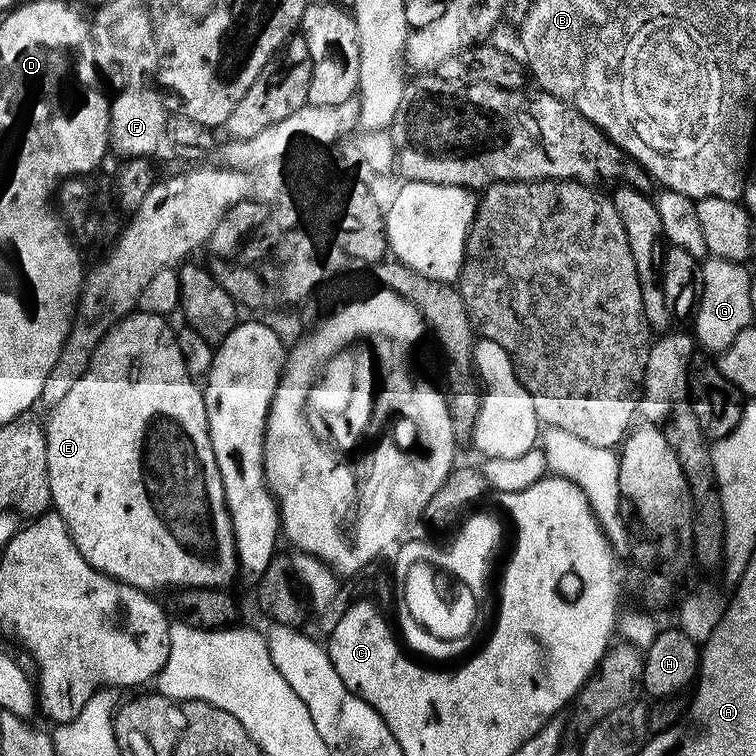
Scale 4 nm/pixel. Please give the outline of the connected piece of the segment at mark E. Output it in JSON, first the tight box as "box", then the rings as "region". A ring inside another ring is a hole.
{"box":[43,310,238,594],"region":[[[133,310],[116,321],[98,342],[85,372],[78,378],[62,400],[47,409],[48,420],[43,421],[46,438],[46,466],[52,495],[51,507],[62,518],[74,546],[100,572],[113,576],[123,584],[141,588],[149,594],[156,594],[159,588],[181,590],[183,588],[227,589],[228,583],[238,576],[236,559],[236,539],[232,534],[232,520],[228,517],[228,503],[224,501],[222,474],[214,458],[210,442],[208,415],[204,405],[201,385],[192,378],[186,368],[186,361],[179,349],[177,329],[168,325],[169,321],[153,312]]]}

